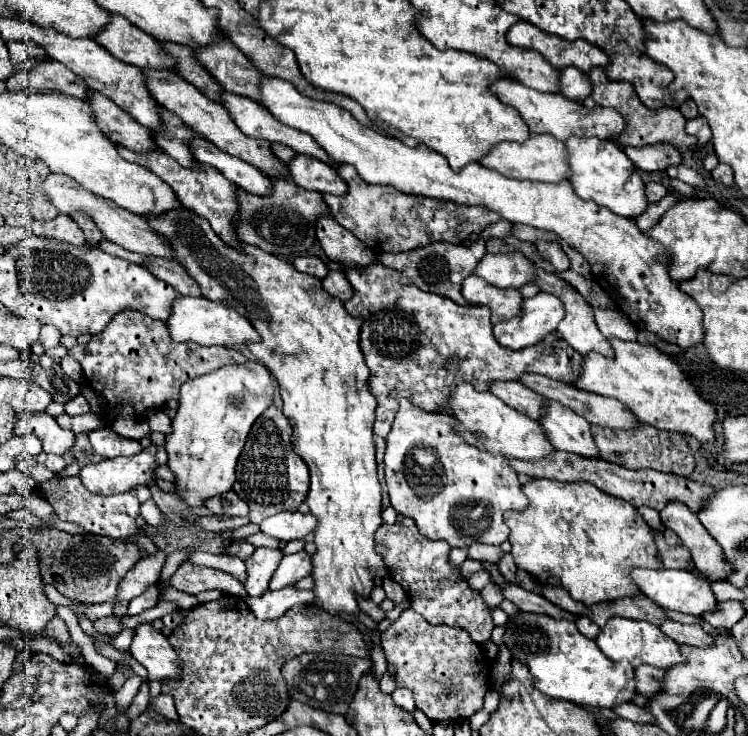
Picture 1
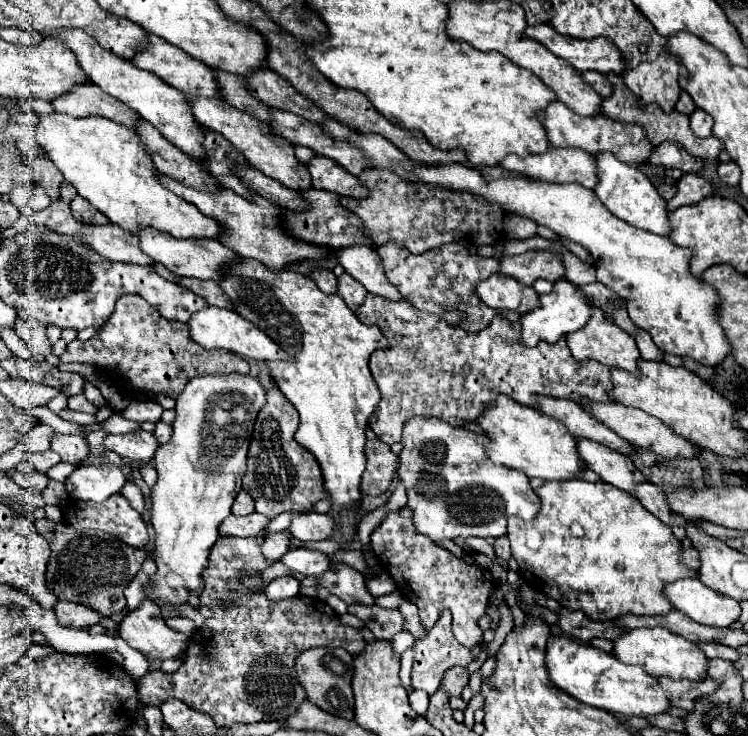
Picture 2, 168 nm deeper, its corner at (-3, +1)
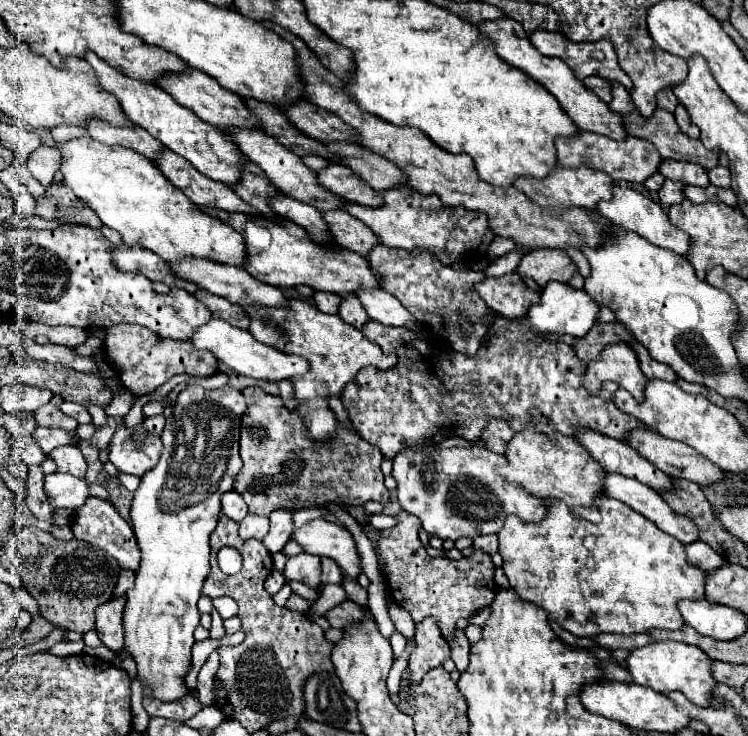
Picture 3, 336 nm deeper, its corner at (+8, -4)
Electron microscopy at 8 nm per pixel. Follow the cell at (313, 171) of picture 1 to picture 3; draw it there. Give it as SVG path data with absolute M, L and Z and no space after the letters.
M330 164L324 170L320 170L318 182L326 190L330 190L332 194L338 194L340 198L346 198L348 202L370 206L370 208L384 204L384 198L380 198L380 192L376 192L356 172L352 172L342 164Z

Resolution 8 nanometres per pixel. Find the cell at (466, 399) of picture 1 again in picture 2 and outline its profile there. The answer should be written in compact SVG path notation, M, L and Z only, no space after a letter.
M499 395L497 403L487 405L477 417L477 425L487 435L485 451L491 461L523 471L527 477L541 477L547 481L575 479L583 463L575 449L575 437L559 421L541 415L537 409L521 405L507 395Z

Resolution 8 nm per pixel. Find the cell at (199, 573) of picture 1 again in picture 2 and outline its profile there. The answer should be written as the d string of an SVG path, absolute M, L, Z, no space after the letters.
M229 373L229 375L203 375L187 383L185 391L177 397L177 417L173 421L173 435L165 445L159 445L153 465L159 473L157 483L151 489L151 523L155 527L155 563L157 573L153 575L153 587L149 597L157 603L185 603L191 593L203 591L203 571L207 569L209 551L215 545L219 523L231 513L231 505L241 491L241 477L245 473L245 459L253 423L257 413L267 401L267 391L261 381L251 375Z

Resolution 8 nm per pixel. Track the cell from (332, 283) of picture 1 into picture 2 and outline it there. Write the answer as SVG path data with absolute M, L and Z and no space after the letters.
M343 273L337 279L337 295L343 297L343 301L351 307L351 311L357 311L357 307L363 303L363 299L367 295L367 289L359 281L355 281L347 273Z

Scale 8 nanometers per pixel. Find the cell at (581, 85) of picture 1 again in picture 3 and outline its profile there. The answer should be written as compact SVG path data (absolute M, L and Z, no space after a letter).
M590 76L590 78L584 80L584 84L586 84L600 100L604 100L606 104L612 102L612 90L610 90L610 82L608 82L608 80L604 80L604 78L600 78L600 76Z

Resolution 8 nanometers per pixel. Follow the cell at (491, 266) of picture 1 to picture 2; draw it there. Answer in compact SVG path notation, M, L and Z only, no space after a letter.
M527 251L521 255L503 255L499 261L499 273L517 279L523 285L533 285L533 281L537 279L559 281L565 277L565 269L559 255L551 251Z

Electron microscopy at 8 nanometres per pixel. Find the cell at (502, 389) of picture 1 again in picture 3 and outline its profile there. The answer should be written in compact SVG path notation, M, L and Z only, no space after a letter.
M584 428L578 430L576 440L608 472L616 472L616 474L624 474L624 476L636 478L638 482L654 488L656 492L674 488L674 480L668 474L664 474L662 470L652 466L652 462L648 462L646 458L640 458L640 454L630 450L630 446L620 442L620 440L606 438L602 434L594 432L594 430L584 430Z

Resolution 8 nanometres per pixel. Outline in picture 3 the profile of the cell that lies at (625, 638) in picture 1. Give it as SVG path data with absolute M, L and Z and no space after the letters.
M654 642L650 646L632 650L626 664L636 684L648 686L662 694L678 690L694 704L710 706L712 686L716 686L716 680L712 676L712 658L708 658L700 648L680 642Z

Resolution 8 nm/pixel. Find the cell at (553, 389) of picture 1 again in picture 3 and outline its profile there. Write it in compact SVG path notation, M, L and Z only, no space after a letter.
M634 430L628 436L628 444L636 452L640 452L646 460L650 460L656 468L666 472L670 478L684 478L684 480L696 482L698 486L710 486L710 484L716 484L716 482L724 480L724 470L720 466L716 466L714 462L710 462L708 458L698 454L694 448L690 448L690 446L682 444L682 442L664 438L664 436L656 434L656 432L652 432L652 430Z

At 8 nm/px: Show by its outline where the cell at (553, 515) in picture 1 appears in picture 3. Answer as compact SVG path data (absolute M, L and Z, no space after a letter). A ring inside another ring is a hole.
M598 498L602 522L592 524L576 516L566 502L548 500L546 516L538 524L526 524L508 516L504 528L498 532L500 554L504 558L504 572L510 580L510 586L520 594L520 598L536 604L548 612L550 620L574 636L594 638L596 634L638 634L654 628L676 630L684 626L684 618L678 610L680 600L704 600L704 578L706 572L692 566L686 560L684 544L676 538L656 530L642 514L636 514L630 506L624 506L614 498ZM586 538L592 538L592 546L584 544Z

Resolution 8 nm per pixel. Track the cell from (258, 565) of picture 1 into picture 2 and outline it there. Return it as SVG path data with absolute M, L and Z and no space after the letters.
M281 531L281 533L275 533L275 535L269 535L263 543L263 555L267 557L267 561L275 563L279 561L287 551L289 551L289 539L291 535L287 531Z

